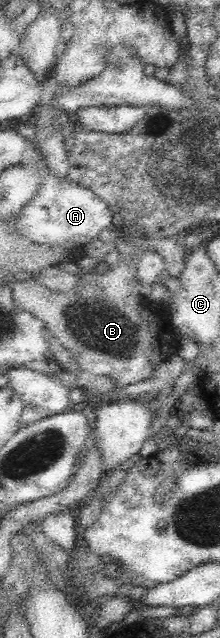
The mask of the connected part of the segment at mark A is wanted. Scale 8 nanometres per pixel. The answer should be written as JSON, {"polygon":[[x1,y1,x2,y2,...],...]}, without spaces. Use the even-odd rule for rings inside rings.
{"polygon":[[49,169,42,170,43,182,35,195,21,212,18,212,18,232,28,241,42,245,70,245,83,248,100,232,112,228,110,206,99,199,91,190,75,184,66,178,60,178]]}

